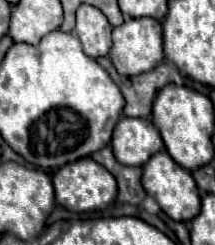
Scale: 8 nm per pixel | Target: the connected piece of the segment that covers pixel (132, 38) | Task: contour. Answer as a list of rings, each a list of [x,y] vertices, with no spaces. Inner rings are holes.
[[[127,18],[121,26],[113,28],[109,58],[123,76],[153,70],[163,60],[161,22],[155,18]]]

